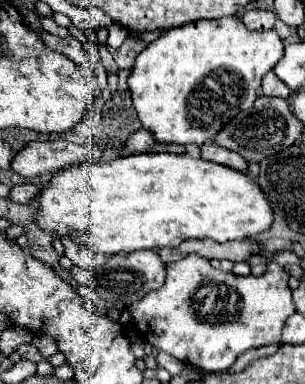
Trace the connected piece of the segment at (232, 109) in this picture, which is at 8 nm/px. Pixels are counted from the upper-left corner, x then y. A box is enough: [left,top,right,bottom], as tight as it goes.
[128,16,284,146]

